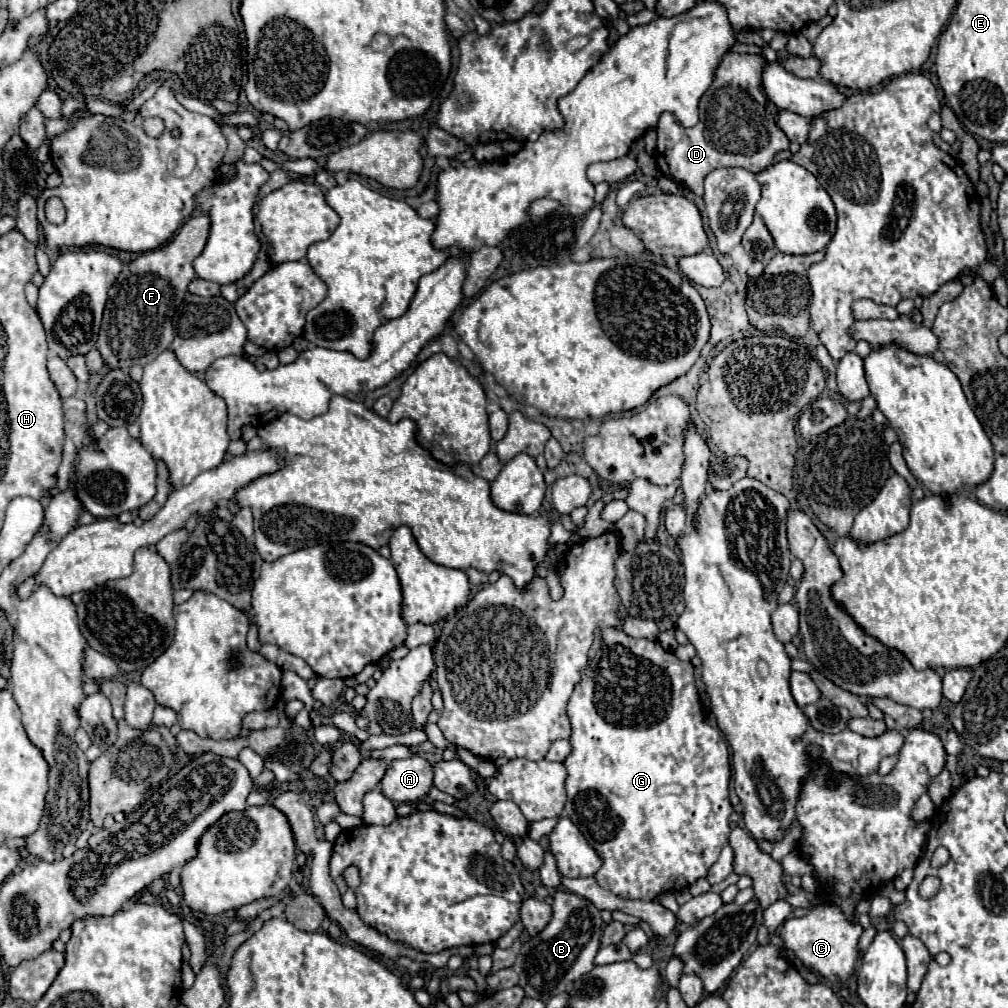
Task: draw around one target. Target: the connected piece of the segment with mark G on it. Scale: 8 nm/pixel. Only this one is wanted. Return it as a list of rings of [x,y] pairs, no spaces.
[[[600,629],[596,631],[594,645],[590,649],[590,663],[582,671],[582,679],[578,687],[574,689],[574,695],[570,697],[568,703],[568,715],[572,721],[572,753],[570,759],[564,761],[568,769],[566,777],[566,793],[568,801],[564,807],[564,817],[570,817],[572,823],[582,831],[582,835],[588,839],[588,843],[602,855],[604,863],[594,875],[596,881],[612,891],[614,895],[626,897],[626,899],[644,899],[652,901],[660,893],[676,893],[682,889],[688,889],[688,885],[696,883],[700,877],[706,877],[708,869],[718,861],[720,849],[728,843],[728,833],[730,833],[730,815],[732,815],[732,805],[728,799],[728,783],[730,783],[730,753],[724,735],[710,727],[704,721],[704,709],[694,685],[694,667],[690,663],[682,663],[674,657],[674,653],[662,649],[658,641],[648,641],[648,639],[634,639],[626,635],[620,629]]]

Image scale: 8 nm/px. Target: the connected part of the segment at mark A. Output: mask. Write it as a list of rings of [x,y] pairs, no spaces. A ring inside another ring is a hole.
[[[412,755],[408,759],[392,761],[380,787],[390,801],[416,803],[428,795],[432,779],[434,779],[432,765],[424,757]]]

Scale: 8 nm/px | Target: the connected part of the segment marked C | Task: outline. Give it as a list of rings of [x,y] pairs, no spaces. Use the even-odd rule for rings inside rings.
[[[822,903],[816,905],[808,915],[788,919],[780,931],[780,937],[784,939],[786,947],[794,951],[802,963],[814,971],[818,971],[824,979],[836,983],[846,983],[848,977],[854,973],[856,961],[860,959],[858,939],[862,935],[862,927],[858,921],[852,921],[850,915],[846,915],[838,905]]]

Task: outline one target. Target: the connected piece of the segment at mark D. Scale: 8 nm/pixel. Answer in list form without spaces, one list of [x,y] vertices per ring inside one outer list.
[[[728,53],[722,61],[722,65],[716,71],[714,83],[708,87],[708,91],[702,95],[702,107],[700,107],[700,121],[692,129],[678,127],[674,115],[662,113],[658,121],[658,147],[656,147],[656,163],[664,177],[672,177],[674,181],[682,183],[696,195],[704,195],[704,179],[710,171],[722,169],[722,167],[744,167],[748,171],[760,173],[764,171],[772,161],[774,155],[780,151],[790,149],[790,141],[784,135],[784,131],[776,123],[778,109],[770,99],[766,97],[762,89],[762,71],[766,67],[766,59],[760,55],[740,55],[740,53]]]

